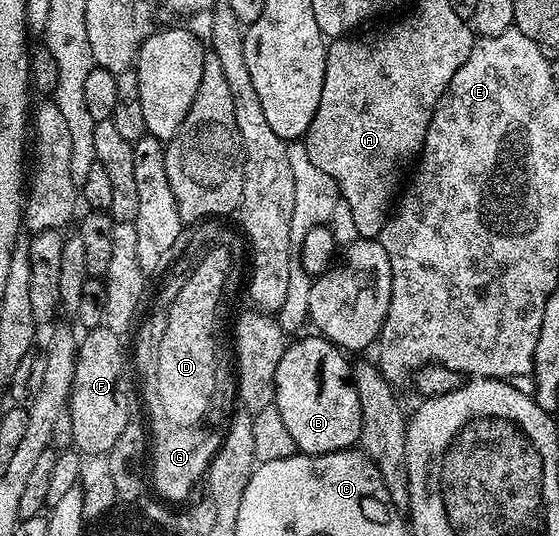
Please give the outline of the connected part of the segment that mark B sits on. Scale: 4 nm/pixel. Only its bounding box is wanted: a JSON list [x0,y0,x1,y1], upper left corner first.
[275,336,361,454]

